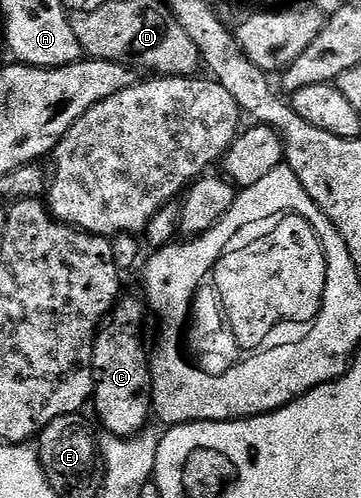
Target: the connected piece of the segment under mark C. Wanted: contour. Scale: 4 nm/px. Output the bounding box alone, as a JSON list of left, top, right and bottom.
[92,296,153,437]

